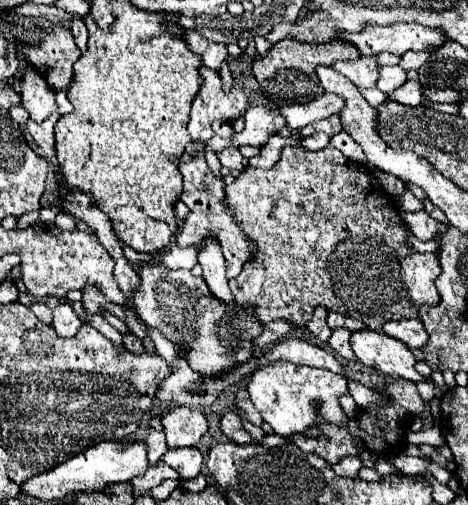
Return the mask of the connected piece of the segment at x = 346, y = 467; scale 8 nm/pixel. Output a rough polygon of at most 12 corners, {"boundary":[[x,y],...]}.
{"boundary":[[343,457],[333,465],[341,477],[357,477],[361,457]]}

